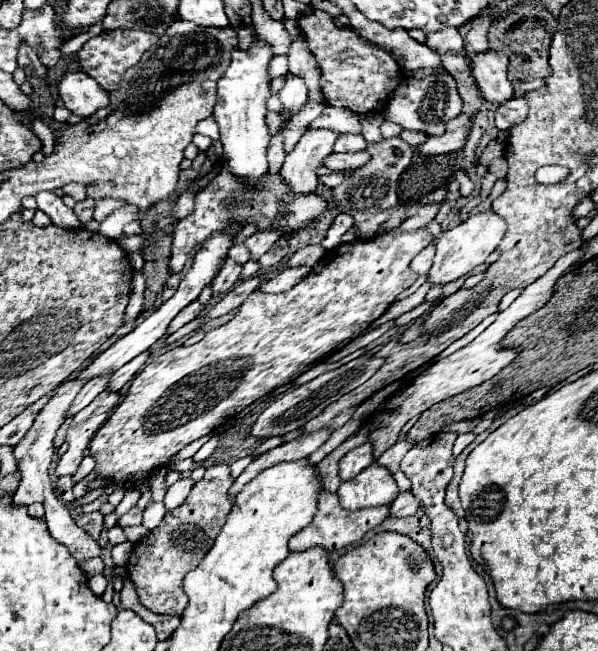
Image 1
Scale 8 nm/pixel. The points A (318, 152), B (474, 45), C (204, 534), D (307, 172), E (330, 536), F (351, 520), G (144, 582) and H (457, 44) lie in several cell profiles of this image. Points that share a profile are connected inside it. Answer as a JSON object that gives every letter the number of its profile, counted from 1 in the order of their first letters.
{"A":1,"B":2,"C":3,"D":1,"E":4,"F":4,"G":3,"H":5}

